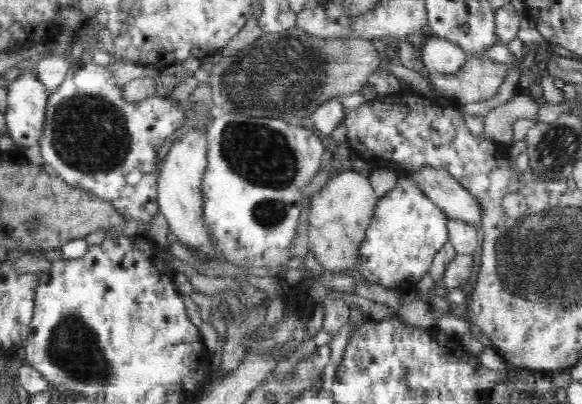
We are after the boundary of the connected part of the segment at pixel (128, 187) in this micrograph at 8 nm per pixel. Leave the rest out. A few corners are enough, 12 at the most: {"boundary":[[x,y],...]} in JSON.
{"boundary":[[71,63],[38,146],[64,182],[152,222],[184,104]]}

